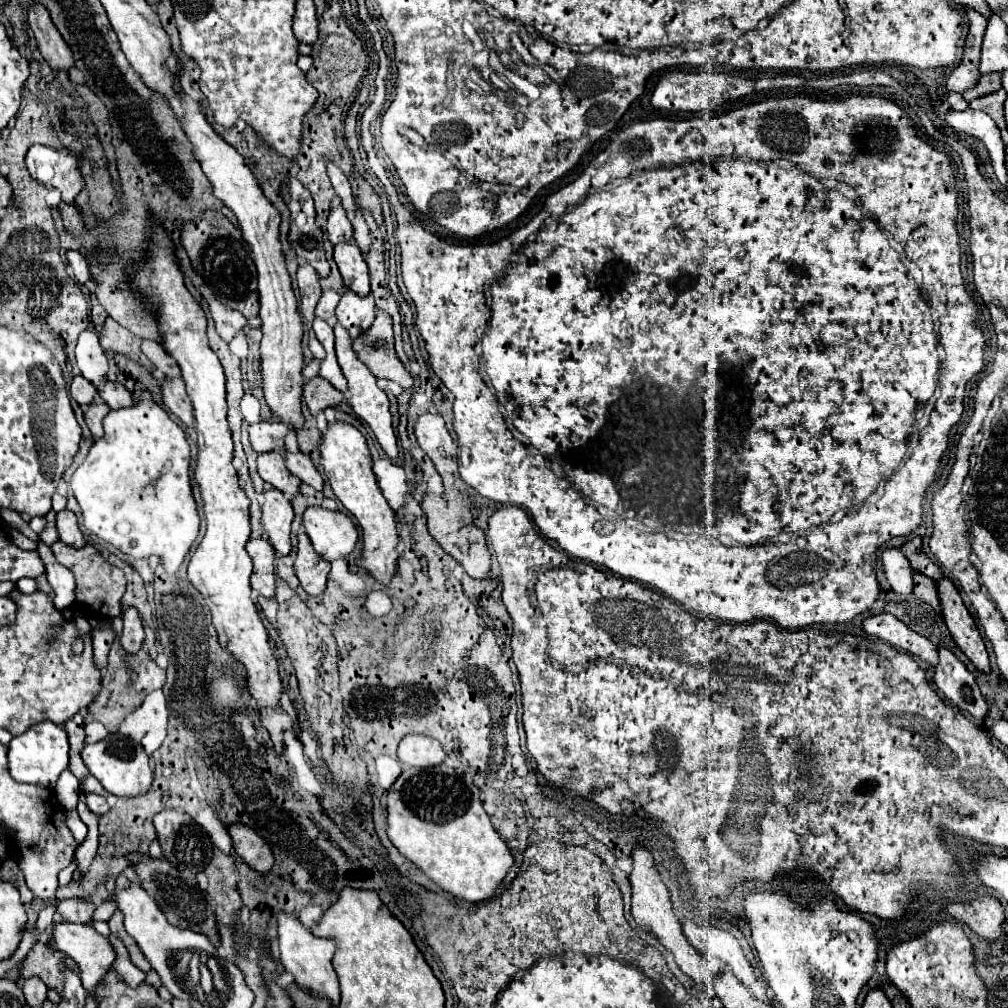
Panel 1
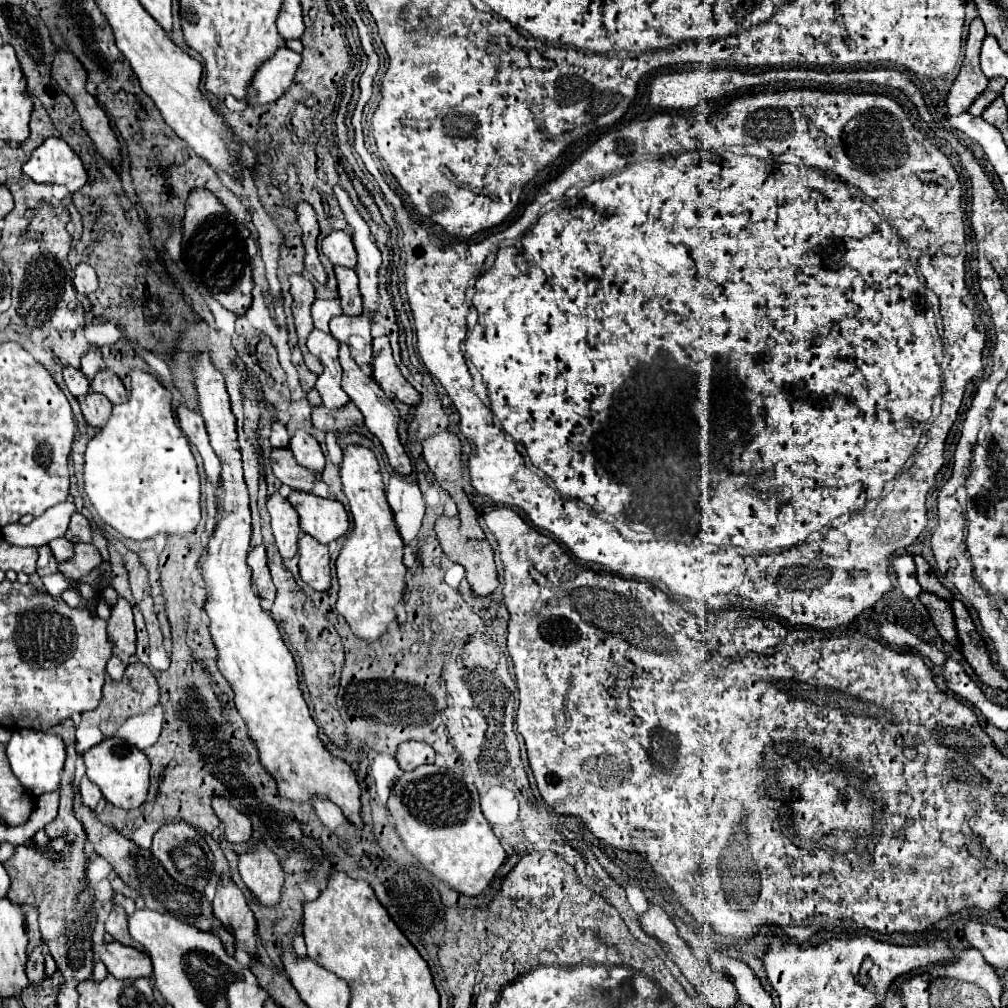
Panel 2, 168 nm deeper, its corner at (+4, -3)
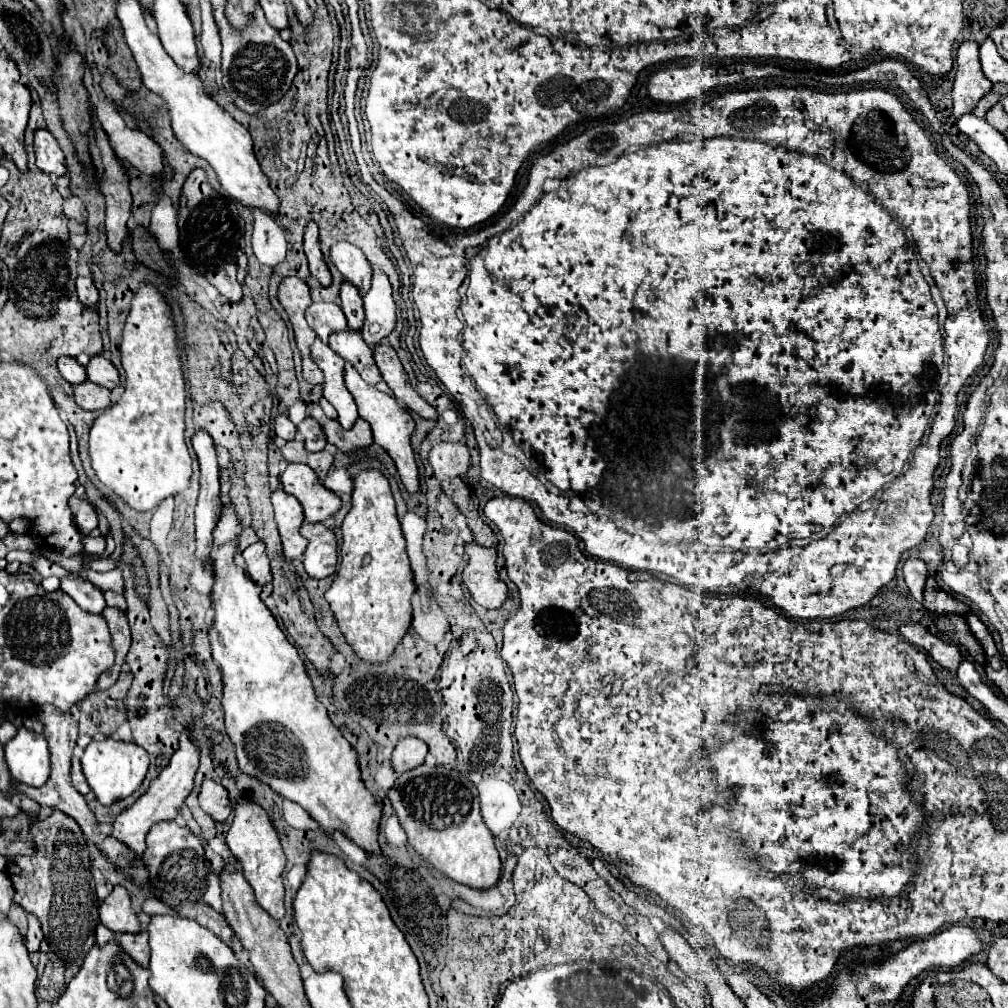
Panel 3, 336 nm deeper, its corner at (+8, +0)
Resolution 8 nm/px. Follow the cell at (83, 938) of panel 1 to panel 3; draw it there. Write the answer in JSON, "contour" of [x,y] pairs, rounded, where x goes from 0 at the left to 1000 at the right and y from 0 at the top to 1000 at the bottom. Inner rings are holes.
{"contour":[[[138,925],[138,927],[120,927],[116,929],[116,937],[120,938],[120,942],[124,946],[130,948],[130,952],[142,960],[148,958],[148,937],[146,937],[146,929],[144,925]]]}

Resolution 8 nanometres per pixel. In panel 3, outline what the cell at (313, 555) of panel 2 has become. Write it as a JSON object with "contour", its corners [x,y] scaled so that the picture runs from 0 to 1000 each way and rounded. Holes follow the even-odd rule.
{"contour":[[[301,520],[299,532],[307,538],[301,550],[303,567],[309,573],[324,573],[334,562],[334,536],[332,530],[320,520]]]}

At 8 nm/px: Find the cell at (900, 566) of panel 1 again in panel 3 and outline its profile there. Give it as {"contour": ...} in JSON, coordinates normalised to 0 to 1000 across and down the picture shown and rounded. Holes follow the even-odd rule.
{"contour":[[[900,554],[898,562],[896,562],[896,571],[900,577],[900,583],[904,585],[904,589],[908,591],[908,595],[916,595],[916,581],[918,581],[918,573],[920,573],[920,562],[916,556],[912,554]]]}

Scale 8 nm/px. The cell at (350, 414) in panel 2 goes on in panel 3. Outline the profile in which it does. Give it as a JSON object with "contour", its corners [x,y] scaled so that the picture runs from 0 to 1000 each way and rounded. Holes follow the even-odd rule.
{"contour":[[[354,415],[350,425],[346,427],[340,427],[338,421],[334,421],[334,417],[324,417],[320,421],[320,431],[324,438],[334,442],[338,448],[348,448],[348,446],[354,446],[370,438],[368,423],[360,415]]]}

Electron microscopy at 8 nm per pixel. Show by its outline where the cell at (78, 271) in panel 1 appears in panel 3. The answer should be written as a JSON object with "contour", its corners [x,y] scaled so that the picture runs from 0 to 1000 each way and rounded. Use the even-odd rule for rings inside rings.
{"contour":[[[78,274],[76,280],[74,280],[74,284],[76,284],[76,294],[78,294],[80,302],[92,306],[96,302],[96,296],[98,296],[92,278],[88,274]]]}

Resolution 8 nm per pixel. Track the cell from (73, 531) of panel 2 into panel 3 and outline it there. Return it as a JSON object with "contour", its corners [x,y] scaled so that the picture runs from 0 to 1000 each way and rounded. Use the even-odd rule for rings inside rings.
{"contour":[[[70,492],[68,502],[70,502],[70,506],[72,506],[72,518],[74,518],[74,522],[76,522],[84,532],[88,532],[88,530],[96,524],[96,510],[94,510],[94,506],[86,500],[86,496],[74,494],[74,492]]]}

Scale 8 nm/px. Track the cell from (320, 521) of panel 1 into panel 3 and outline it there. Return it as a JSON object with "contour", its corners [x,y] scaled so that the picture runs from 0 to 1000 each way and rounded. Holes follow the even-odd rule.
{"contour":[[[287,460],[279,470],[279,482],[299,498],[303,518],[307,520],[322,518],[338,504],[338,494],[324,486],[314,470],[303,460]]]}

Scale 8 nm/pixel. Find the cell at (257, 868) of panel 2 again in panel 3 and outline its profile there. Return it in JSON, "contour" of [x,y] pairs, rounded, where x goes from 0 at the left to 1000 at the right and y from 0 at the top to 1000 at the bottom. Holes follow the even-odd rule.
{"contour":[[[239,794],[233,800],[233,813],[225,825],[225,839],[241,861],[241,867],[249,881],[253,883],[255,897],[273,913],[279,913],[283,907],[281,901],[281,863],[283,863],[283,847],[277,837],[277,829],[267,815],[267,810],[261,802],[251,798],[249,794]]]}

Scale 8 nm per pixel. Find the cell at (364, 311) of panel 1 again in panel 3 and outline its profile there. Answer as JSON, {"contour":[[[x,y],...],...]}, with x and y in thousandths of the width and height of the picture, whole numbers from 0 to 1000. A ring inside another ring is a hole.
{"contour":[[[344,325],[338,329],[330,329],[326,333],[326,343],[342,357],[346,357],[354,365],[358,375],[366,381],[374,381],[378,377],[378,371],[370,357],[370,347],[362,341],[362,337],[358,337],[358,327]]]}

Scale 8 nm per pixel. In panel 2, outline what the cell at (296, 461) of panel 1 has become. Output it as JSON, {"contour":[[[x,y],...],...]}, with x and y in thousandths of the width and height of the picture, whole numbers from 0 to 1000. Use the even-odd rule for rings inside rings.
{"contour":[[[295,428],[289,436],[289,447],[295,455],[297,461],[313,467],[313,469],[318,469],[320,463],[322,463],[322,451],[314,439],[314,436],[303,428]]]}

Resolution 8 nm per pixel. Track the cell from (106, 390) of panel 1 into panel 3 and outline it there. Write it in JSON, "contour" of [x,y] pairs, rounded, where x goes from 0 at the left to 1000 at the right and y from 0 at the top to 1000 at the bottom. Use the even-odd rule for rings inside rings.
{"contour":[[[92,353],[90,359],[86,361],[86,373],[90,379],[106,385],[106,387],[112,387],[114,383],[118,383],[118,369],[116,365],[104,357],[102,353]]]}

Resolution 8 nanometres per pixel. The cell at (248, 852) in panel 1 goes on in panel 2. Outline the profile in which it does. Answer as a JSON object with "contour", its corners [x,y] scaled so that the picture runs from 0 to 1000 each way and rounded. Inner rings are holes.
{"contour":[[[211,789],[211,805],[217,811],[217,814],[221,816],[221,828],[225,834],[229,836],[247,836],[249,834],[249,816],[245,813],[245,809],[239,809],[237,805],[233,805],[231,799],[227,799],[227,795],[223,795],[219,789]]]}

